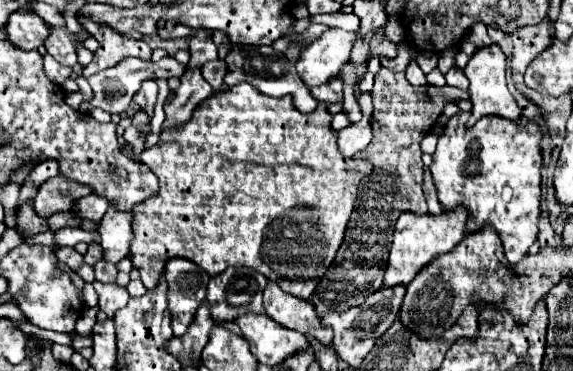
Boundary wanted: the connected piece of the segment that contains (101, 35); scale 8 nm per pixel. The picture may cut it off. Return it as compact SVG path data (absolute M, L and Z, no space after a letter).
M80 20L80 24L98 40L98 50L94 52L94 58L90 66L84 68L84 76L92 76L100 70L106 70L110 66L116 66L120 60L128 56L136 56L142 60L150 60L152 48L146 42L136 42L120 36L116 30L104 28L104 24L96 24L92 20Z

